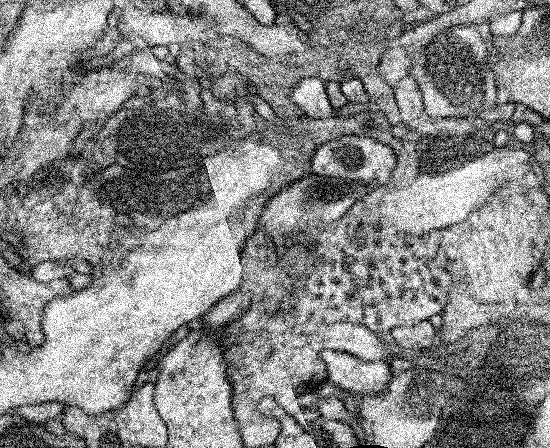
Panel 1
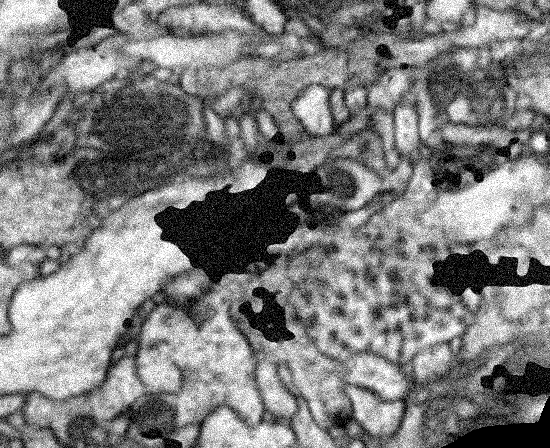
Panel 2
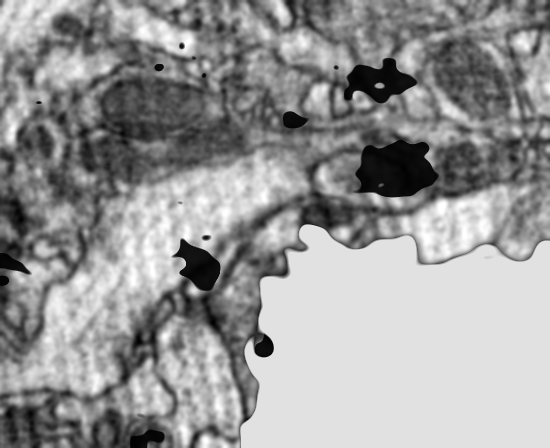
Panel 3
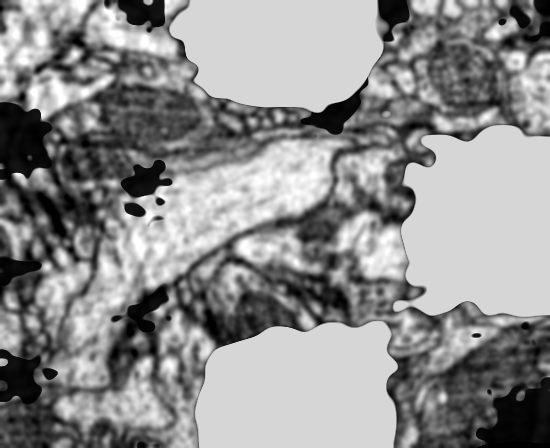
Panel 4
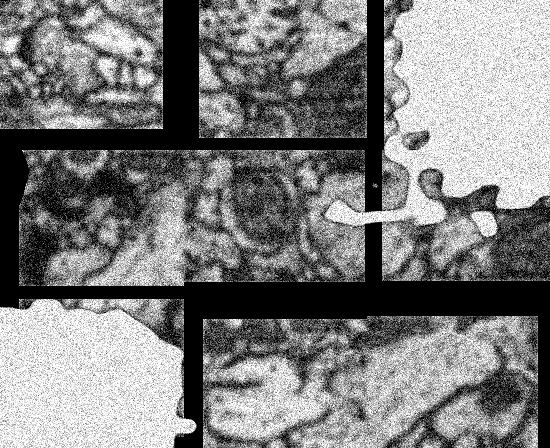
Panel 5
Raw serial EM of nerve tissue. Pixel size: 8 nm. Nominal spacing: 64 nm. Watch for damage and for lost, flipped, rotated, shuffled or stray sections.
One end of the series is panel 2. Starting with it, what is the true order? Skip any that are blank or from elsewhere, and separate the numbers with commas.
2, 1, 3, 5, 4

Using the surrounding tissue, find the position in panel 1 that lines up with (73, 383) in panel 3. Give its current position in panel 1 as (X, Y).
(80, 397)

